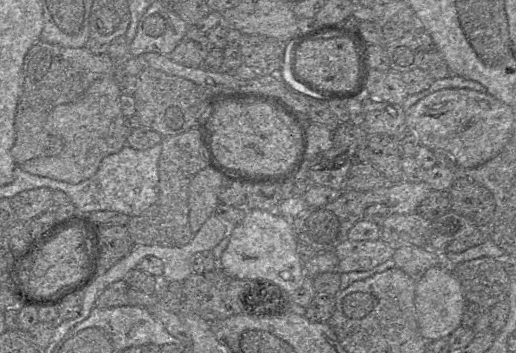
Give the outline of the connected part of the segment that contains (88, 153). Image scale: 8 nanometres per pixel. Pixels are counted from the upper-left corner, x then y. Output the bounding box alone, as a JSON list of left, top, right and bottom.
[17,75,132,184]

